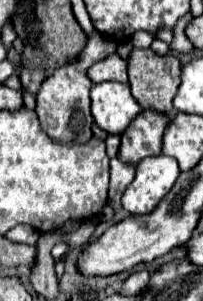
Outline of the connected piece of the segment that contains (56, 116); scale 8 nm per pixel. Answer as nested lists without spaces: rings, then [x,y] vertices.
[[[93,31],[87,37],[85,47],[81,49],[81,55],[75,57],[73,63],[67,63],[63,67],[57,67],[53,73],[49,73],[45,77],[45,81],[41,83],[39,91],[37,91],[37,115],[41,121],[41,127],[45,129],[45,133],[61,143],[85,143],[89,141],[91,127],[93,127],[93,117],[91,117],[91,109],[89,109],[89,91],[93,81],[87,77],[87,69],[105,59],[107,55],[115,53],[115,41],[101,35],[99,31]]]

